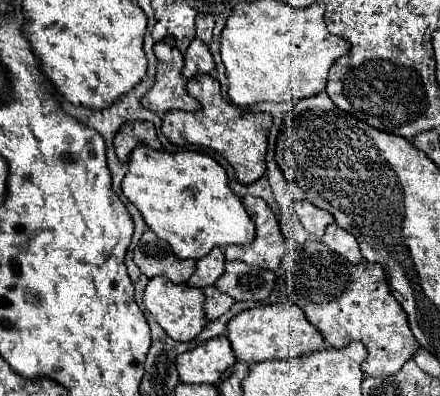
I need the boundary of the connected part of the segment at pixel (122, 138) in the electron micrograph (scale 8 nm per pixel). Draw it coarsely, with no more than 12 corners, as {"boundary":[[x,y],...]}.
{"boundary":[[132,122],[114,136],[114,152],[128,162],[136,146],[160,150],[152,122]]}

